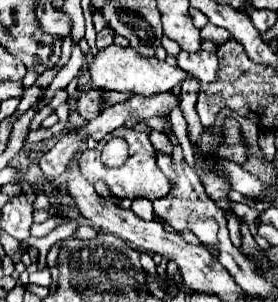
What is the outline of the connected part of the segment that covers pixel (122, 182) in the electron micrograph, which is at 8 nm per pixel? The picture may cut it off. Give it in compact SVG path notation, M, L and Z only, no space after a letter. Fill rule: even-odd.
M139 122L139 124L133 126L133 128L121 126L121 128L117 128L117 130L113 132L113 136L115 136L115 134L117 134L117 136L123 136L123 138L127 140L127 144L129 144L129 158L127 158L127 162L125 162L121 168L109 168L109 166L105 166L105 164L101 162L101 158L99 158L101 148L97 146L95 150L83 152L81 158L79 158L83 176L87 176L87 180L91 180L91 184L95 184L97 180L103 180L103 182L109 186L111 194L117 196L117 198L131 198L131 200L133 200L133 198L141 198L141 196L143 196L143 198L155 200L155 198L159 198L159 196L167 196L167 192L169 192L169 188L171 188L167 176L165 176L161 170L157 170L155 166L151 166L151 158L157 156L155 150L153 150L153 146L151 146L151 140L149 140L151 128L149 128L147 124L143 124L143 122Z

